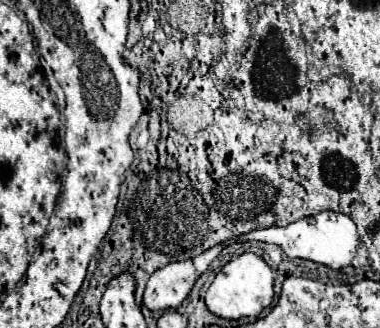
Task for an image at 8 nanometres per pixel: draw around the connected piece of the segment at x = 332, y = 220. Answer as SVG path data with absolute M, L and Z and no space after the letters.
M321 211L317 215L311 217L303 217L287 227L267 227L267 229L255 229L251 233L245 233L241 237L237 237L235 241L263 241L263 243L275 243L279 245L289 257L299 257L299 259L307 259L313 263L321 263L327 265L331 269L341 269L347 267L351 263L351 259L355 257L357 245L359 245L359 235L357 235L357 227L355 223L339 213L339 211Z

